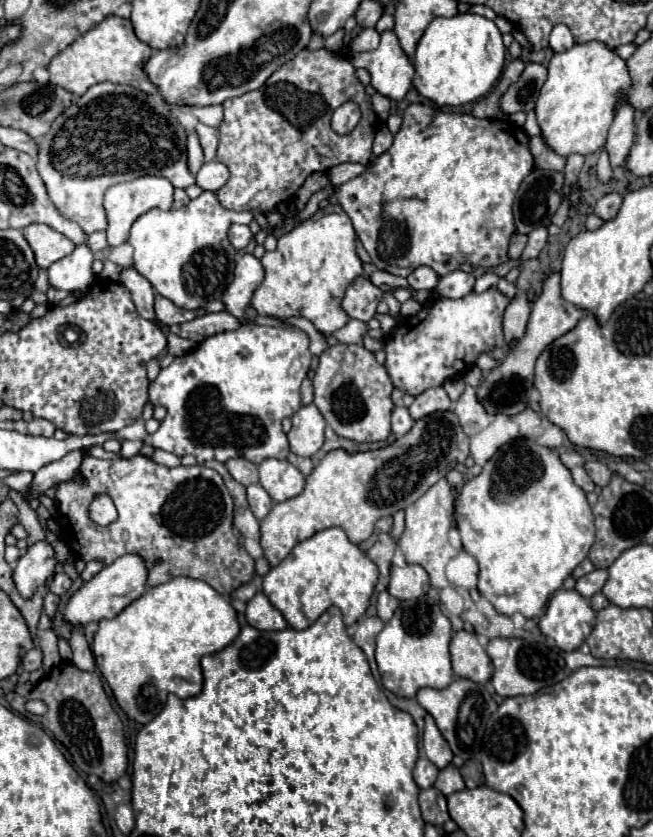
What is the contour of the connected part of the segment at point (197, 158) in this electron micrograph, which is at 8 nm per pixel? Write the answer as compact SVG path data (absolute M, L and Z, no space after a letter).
M191 133L187 137L187 165L193 175L197 175L199 167L203 165L203 153L201 153L201 145L197 141L197 133Z

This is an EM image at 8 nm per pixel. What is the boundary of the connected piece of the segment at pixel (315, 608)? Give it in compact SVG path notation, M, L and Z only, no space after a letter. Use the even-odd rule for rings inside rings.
M331 527L297 543L289 557L263 577L263 593L285 617L289 627L297 631L313 625L331 605L343 611L345 625L353 625L361 615L365 615L377 577L377 565L347 539L343 529Z

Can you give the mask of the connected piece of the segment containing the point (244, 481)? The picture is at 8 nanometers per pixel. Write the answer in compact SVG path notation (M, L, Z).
M237 457L237 459L229 459L225 463L225 467L229 469L231 477L235 481L239 481L241 485L251 485L251 483L257 483L259 477L257 477L257 465L253 465L251 461L243 459L243 457Z

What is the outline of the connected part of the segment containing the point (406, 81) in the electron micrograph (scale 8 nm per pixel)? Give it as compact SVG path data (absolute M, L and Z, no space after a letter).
M385 31L381 35L377 49L367 53L351 53L349 61L353 61L355 69L367 69L375 91L391 101L401 101L411 89L415 67L409 63L393 31Z

